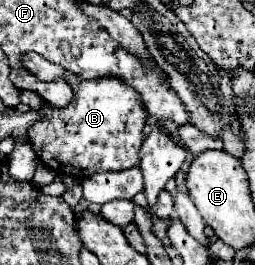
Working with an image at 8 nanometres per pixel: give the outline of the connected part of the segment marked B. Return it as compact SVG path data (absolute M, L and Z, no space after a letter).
M69 78L75 100L71 106L53 108L43 104L47 120L41 120L27 130L29 144L37 158L59 176L73 176L83 180L91 174L127 170L139 166L139 148L143 142L143 126L147 112L141 106L139 94L117 78L75 80Z

